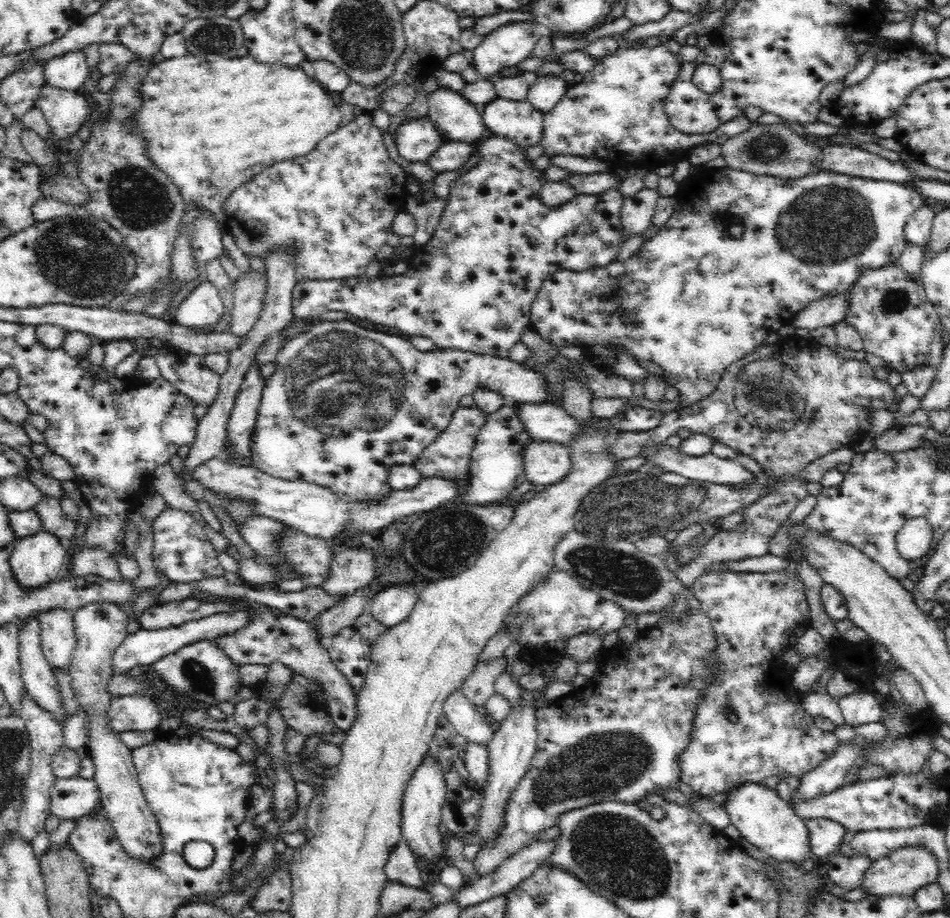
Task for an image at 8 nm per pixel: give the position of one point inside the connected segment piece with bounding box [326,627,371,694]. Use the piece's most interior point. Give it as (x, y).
(350, 653)

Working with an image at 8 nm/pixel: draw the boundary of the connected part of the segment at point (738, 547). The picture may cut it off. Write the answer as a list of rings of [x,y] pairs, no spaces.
[[[790,335],[781,337],[778,342],[759,344],[744,359],[737,364],[730,364],[725,375],[718,383],[718,388],[696,404],[685,410],[674,410],[665,414],[662,424],[658,428],[636,434],[620,433],[614,440],[610,451],[620,459],[638,456],[644,448],[652,448],[666,438],[674,436],[680,428],[686,428],[692,433],[703,434],[716,439],[732,450],[748,454],[760,466],[760,475],[765,476],[763,483],[765,491],[753,502],[744,513],[744,524],[736,532],[723,532],[718,529],[703,549],[689,561],[678,565],[674,573],[676,581],[686,593],[692,594],[696,580],[710,569],[712,564],[729,560],[758,558],[767,554],[768,542],[773,538],[780,524],[788,518],[794,507],[808,496],[808,481],[800,475],[808,464],[814,460],[830,454],[840,448],[850,448],[859,444],[868,433],[869,425],[866,421],[864,408],[886,408],[896,411],[898,406],[894,401],[894,388],[887,382],[881,382],[874,377],[873,368],[865,360],[844,358],[828,346],[820,345],[812,335]]]

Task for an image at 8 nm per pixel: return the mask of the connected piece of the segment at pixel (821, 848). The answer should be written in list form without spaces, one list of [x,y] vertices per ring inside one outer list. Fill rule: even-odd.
[[[827,818],[804,820],[804,822],[810,831],[810,849],[814,858],[831,857],[838,852],[847,832],[844,825]]]

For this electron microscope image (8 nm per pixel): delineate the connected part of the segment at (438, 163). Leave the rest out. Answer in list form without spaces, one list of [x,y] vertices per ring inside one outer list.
[[[446,141],[440,149],[432,154],[433,158],[426,163],[426,166],[430,166],[440,173],[458,171],[476,154],[475,142]]]

